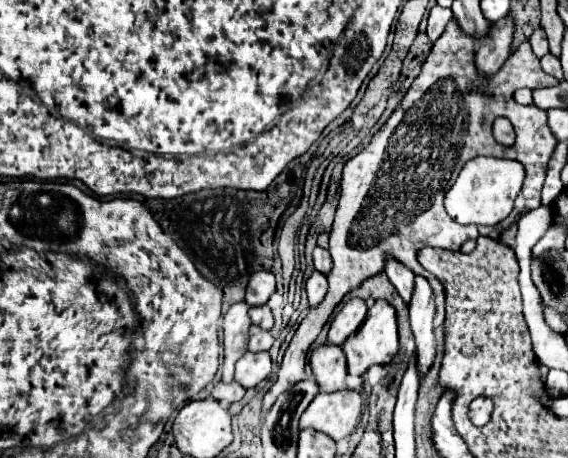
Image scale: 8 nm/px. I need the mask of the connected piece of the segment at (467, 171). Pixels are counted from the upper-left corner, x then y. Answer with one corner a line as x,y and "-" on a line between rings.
477,156
461,168
455,184
447,190
445,210
459,224
495,226
503,218
507,218
509,212
513,210
513,202
515,202
517,194
521,192
523,180
525,180
523,164
519,164
515,160
505,160
505,158

